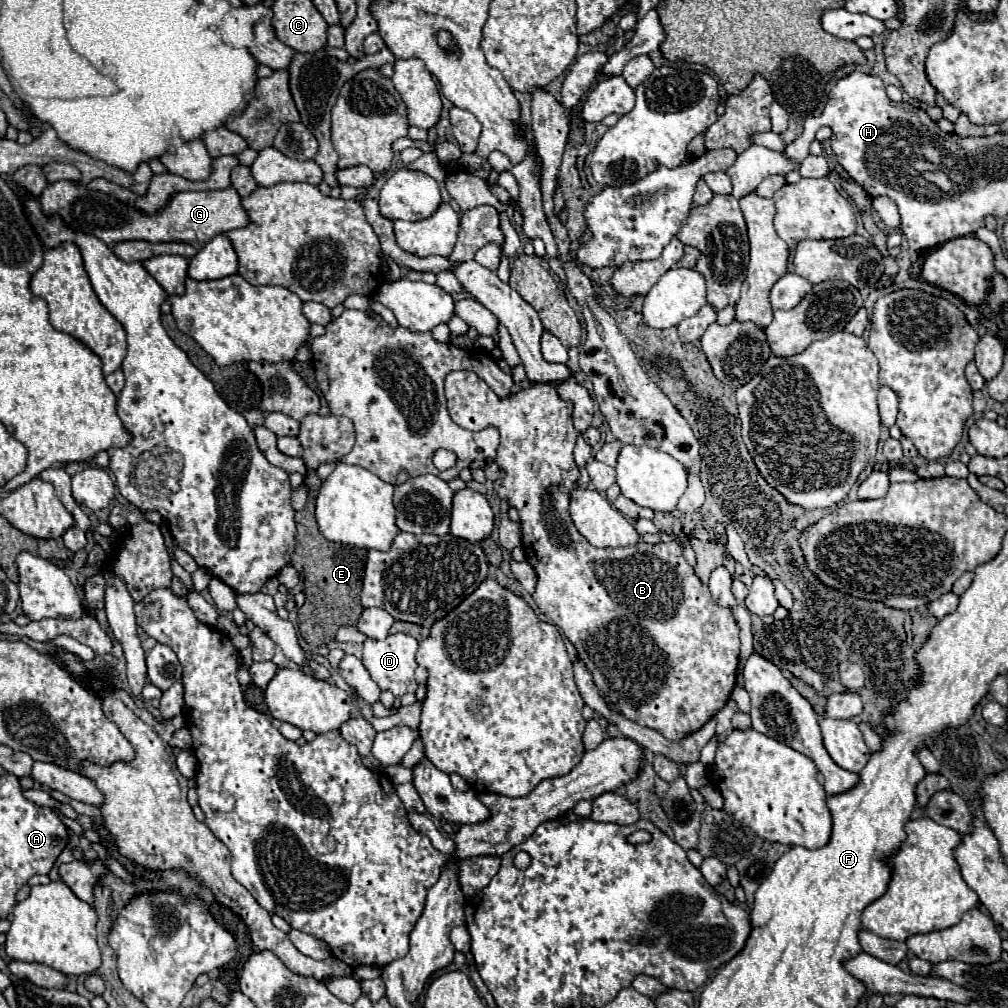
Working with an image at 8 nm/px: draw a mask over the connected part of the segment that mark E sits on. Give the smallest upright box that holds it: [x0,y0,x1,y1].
[292,471,366,647]

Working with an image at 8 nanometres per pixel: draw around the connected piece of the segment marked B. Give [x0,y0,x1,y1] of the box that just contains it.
[446,371,740,739]

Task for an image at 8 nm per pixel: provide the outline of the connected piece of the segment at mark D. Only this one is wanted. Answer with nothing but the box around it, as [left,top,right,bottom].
[362,633,418,697]

